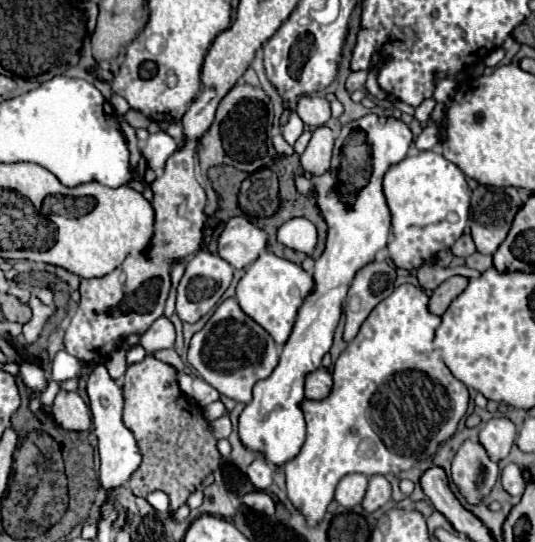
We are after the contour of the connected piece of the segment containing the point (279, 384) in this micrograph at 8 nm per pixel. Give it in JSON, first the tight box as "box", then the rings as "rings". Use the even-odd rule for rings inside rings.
{"box":[239,113,413,465],"rings":[[[373,113],[357,119],[357,121],[351,121],[341,137],[337,139],[337,153],[335,153],[335,161],[333,161],[333,169],[327,171],[325,175],[321,177],[311,177],[311,179],[303,179],[303,177],[297,177],[295,183],[297,183],[297,189],[301,193],[311,193],[311,185],[317,189],[319,197],[317,197],[317,207],[321,209],[321,215],[327,223],[327,243],[325,243],[325,251],[321,253],[321,257],[315,261],[315,269],[313,269],[313,291],[305,297],[303,305],[299,307],[297,311],[297,319],[295,319],[295,325],[293,325],[293,331],[287,339],[287,343],[283,345],[281,349],[281,355],[279,355],[279,365],[273,369],[273,373],[259,381],[253,389],[253,401],[243,409],[241,417],[239,417],[239,437],[243,441],[245,447],[253,449],[253,451],[259,451],[267,461],[275,463],[275,465],[283,465],[285,461],[293,459],[303,441],[305,441],[305,419],[303,419],[303,413],[299,409],[299,403],[303,401],[303,381],[305,381],[305,375],[315,371],[317,367],[321,367],[321,359],[323,355],[331,349],[331,343],[333,343],[333,333],[335,333],[335,327],[341,319],[341,309],[343,309],[343,301],[345,301],[345,295],[347,295],[347,289],[355,277],[355,273],[369,265],[371,261],[375,261],[375,253],[379,249],[383,249],[387,245],[387,237],[389,237],[389,229],[391,229],[391,215],[389,215],[389,207],[387,207],[387,201],[385,201],[385,195],[383,195],[383,189],[381,189],[381,181],[383,181],[383,175],[385,171],[399,163],[405,155],[407,155],[407,149],[409,149],[409,143],[411,143],[413,135],[409,131],[409,127],[401,121],[401,119],[395,119],[395,117],[387,117],[387,121],[383,121],[381,125],[381,119]],[[349,131],[363,131],[365,133],[365,141],[371,149],[371,175],[369,175],[369,181],[365,187],[357,189],[355,193],[347,193],[343,191],[343,183],[339,179],[339,167],[337,167],[337,155],[339,155],[339,149],[345,145],[345,137]]]}

